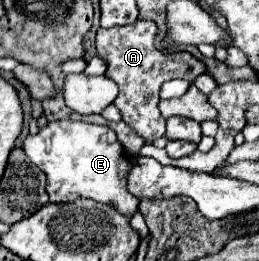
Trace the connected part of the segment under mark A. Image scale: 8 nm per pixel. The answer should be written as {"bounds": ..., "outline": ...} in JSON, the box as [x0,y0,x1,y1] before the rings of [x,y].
{"bounds":[97,20,205,144],"outline":[[[137,20],[127,26],[115,28],[99,28],[97,32],[97,54],[107,60],[105,76],[115,80],[119,86],[119,94],[115,98],[115,106],[119,108],[123,122],[129,124],[139,136],[151,144],[153,140],[165,136],[165,118],[159,114],[159,90],[163,82],[173,78],[183,78],[193,82],[197,76],[205,74],[205,66],[193,58],[189,52],[165,52],[155,48],[157,26],[151,20]]]}

